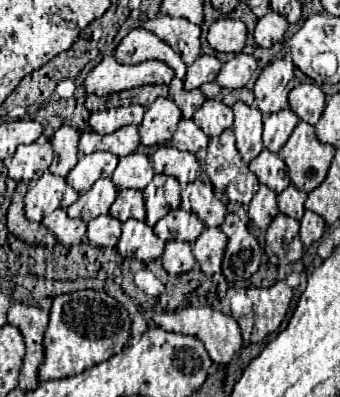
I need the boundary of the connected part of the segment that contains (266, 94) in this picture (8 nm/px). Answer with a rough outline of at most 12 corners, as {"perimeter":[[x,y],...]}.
{"perimeter":[[290,56],[274,60],[254,84],[258,108],[274,114],[294,88]]}

